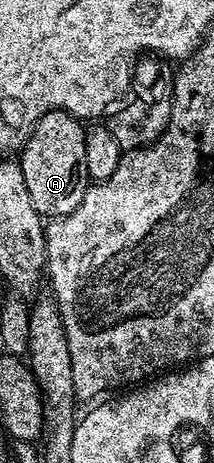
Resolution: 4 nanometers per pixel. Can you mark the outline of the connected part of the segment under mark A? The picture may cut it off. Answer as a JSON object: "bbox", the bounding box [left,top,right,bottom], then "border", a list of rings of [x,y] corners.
{"bbox":[19,110,89,219],"border":[[[48,110],[37,121],[37,127],[19,151],[23,184],[27,184],[31,204],[35,204],[42,219],[67,216],[75,212],[75,208],[79,208],[79,200],[83,200],[89,178],[85,132],[82,119],[74,118],[65,110]]]}

